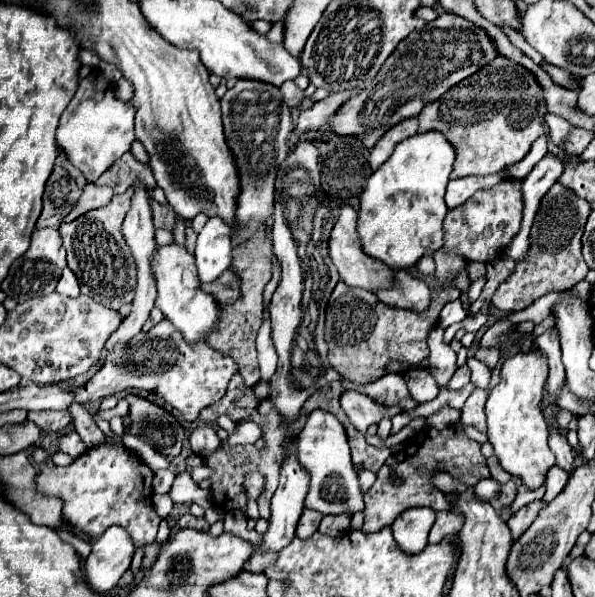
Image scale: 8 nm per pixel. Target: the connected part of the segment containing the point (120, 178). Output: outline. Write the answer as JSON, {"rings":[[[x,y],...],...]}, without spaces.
{"rings":[[[130,151],[124,153],[118,161],[112,163],[112,167],[102,173],[102,177],[96,181],[96,185],[110,185],[116,193],[126,191],[134,181],[144,181],[148,189],[157,186],[148,163],[140,163]]]}

